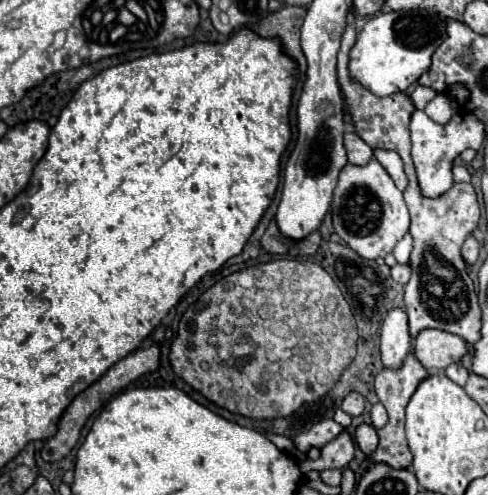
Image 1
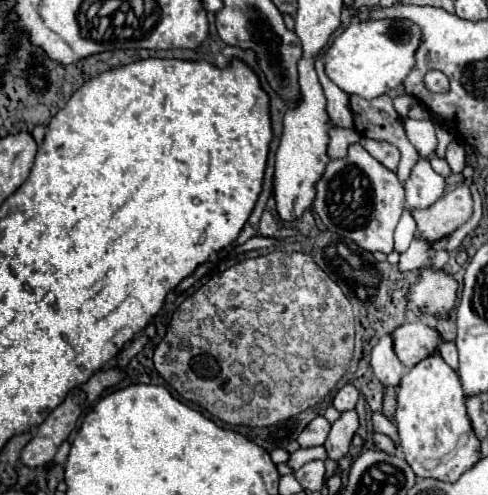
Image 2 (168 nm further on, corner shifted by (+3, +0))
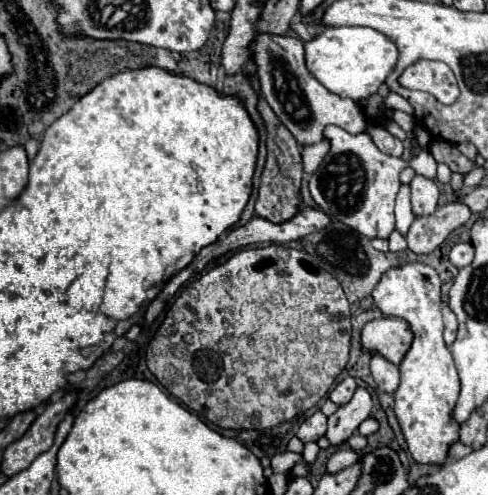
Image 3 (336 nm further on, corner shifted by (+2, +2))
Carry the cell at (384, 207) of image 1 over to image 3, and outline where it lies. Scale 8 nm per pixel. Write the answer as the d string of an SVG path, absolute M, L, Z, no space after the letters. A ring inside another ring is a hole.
M329 125L325 137L331 141L331 149L319 169L309 177L311 197L333 221L341 221L369 239L389 239L395 231L393 207L401 187L399 173L409 163L401 157L381 153L367 133L351 135L341 127Z

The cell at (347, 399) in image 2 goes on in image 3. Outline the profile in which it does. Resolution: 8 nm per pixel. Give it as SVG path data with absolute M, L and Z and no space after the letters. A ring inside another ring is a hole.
M345 377L345 379L329 393L329 399L331 399L333 403L337 403L337 405L349 403L351 397L353 397L353 393L355 393L355 389L357 389L355 379L353 379L353 377Z

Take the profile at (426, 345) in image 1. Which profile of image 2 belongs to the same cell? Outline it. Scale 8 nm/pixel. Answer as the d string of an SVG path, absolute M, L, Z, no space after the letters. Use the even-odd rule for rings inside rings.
M406 321L392 331L396 357L404 367L414 367L418 361L438 349L438 331L426 321Z

